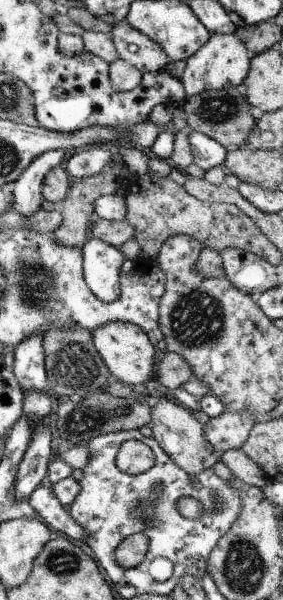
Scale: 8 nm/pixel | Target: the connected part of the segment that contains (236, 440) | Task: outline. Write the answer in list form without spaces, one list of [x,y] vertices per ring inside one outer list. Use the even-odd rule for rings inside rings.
[[[224,411],[217,418],[210,418],[203,426],[205,438],[215,448],[215,452],[223,454],[227,450],[239,450],[249,438],[253,425],[253,416],[249,412],[235,414]]]

